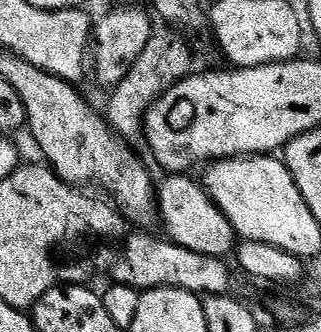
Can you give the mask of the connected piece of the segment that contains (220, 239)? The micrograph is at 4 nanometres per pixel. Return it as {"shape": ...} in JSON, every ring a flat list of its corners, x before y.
{"shape":[[170,173,166,180,156,187,156,206,160,227,163,227,165,238,184,249,192,249,192,253,204,253,217,259,229,256,235,250,236,236,228,217,214,203,210,192,201,182,193,183,186,173]]}

